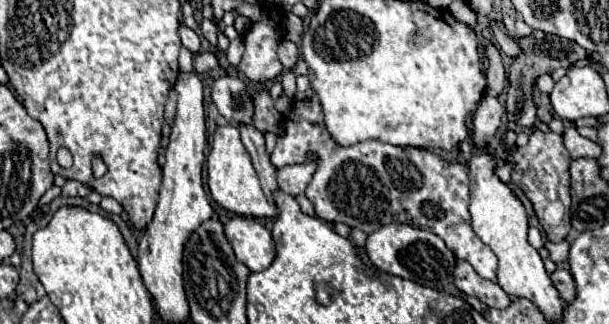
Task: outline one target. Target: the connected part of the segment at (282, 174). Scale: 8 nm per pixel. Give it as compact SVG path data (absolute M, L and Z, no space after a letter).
M309 156L305 164L299 164L299 168L281 168L277 170L277 184L283 192L291 196L305 194L305 188L309 180L313 178L313 172L317 168L317 156Z

